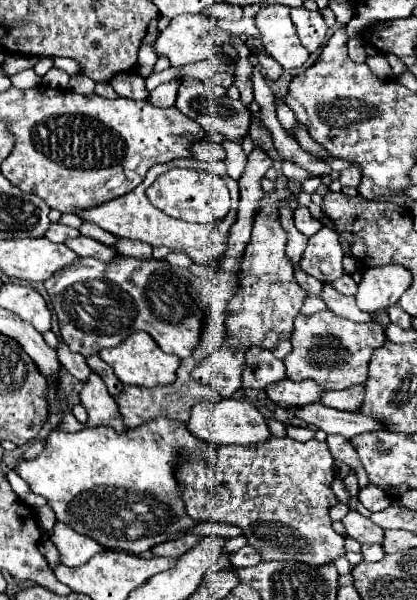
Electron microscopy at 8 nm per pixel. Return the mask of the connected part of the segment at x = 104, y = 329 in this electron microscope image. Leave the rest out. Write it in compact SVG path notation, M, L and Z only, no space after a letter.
M92 257L78 259L72 267L62 269L44 287L50 295L52 307L60 321L62 341L76 353L88 357L98 353L102 347L118 345L134 331L146 331L154 337L158 347L166 353L174 353L180 359L190 357L190 351L198 345L202 335L202 319L206 319L206 303L202 301L202 281L194 277L188 269L170 269L166 261L138 261L132 257L122 257L118 261L102 263Z

